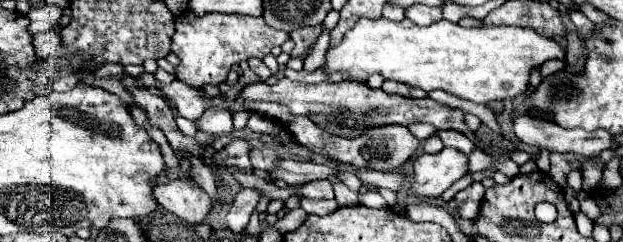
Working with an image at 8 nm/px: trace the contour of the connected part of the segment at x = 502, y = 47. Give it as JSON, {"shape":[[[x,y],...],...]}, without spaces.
{"shape":[[[362,17],[356,27],[352,27],[344,39],[338,45],[330,45],[326,51],[326,61],[320,67],[326,75],[332,73],[344,73],[352,81],[366,83],[370,75],[380,73],[386,81],[398,81],[406,83],[410,87],[420,87],[424,91],[434,91],[442,89],[448,91],[456,97],[474,101],[474,103],[492,103],[492,101],[502,101],[506,97],[516,97],[526,93],[528,87],[528,75],[532,67],[542,65],[548,59],[564,59],[562,47],[548,37],[538,35],[530,27],[460,27],[458,23],[452,21],[436,21],[428,27],[418,27],[410,19],[390,21],[390,19],[366,19]]]}

